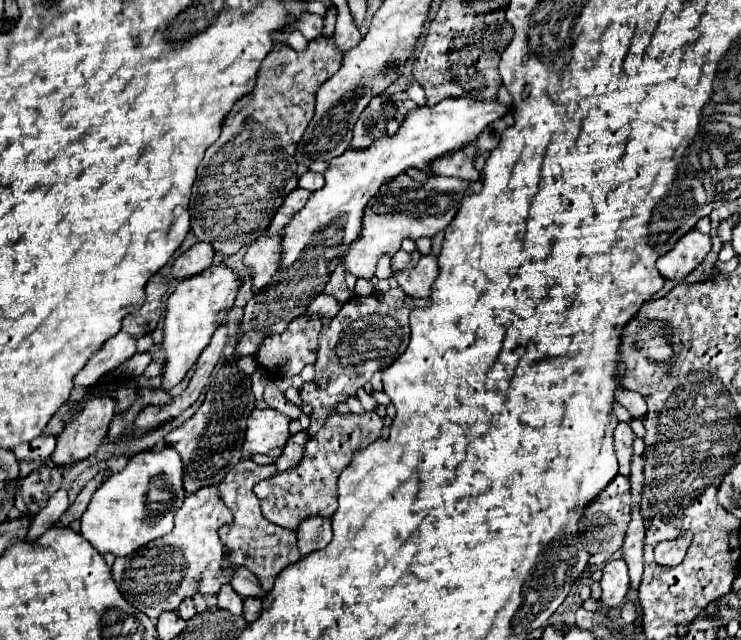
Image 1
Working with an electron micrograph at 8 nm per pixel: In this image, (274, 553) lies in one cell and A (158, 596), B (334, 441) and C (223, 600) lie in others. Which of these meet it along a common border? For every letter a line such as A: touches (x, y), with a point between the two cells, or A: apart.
A: touches (225, 524)
B: touches (260, 504)
C: apart

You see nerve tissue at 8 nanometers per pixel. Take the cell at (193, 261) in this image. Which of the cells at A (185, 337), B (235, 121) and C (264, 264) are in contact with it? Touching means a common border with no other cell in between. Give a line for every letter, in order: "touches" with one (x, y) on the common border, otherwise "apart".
A: touches (198, 272)
B: touches (211, 245)
C: apart

